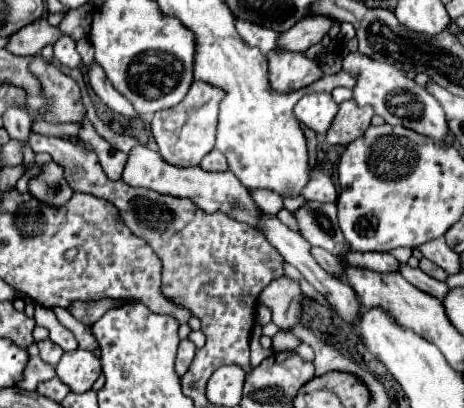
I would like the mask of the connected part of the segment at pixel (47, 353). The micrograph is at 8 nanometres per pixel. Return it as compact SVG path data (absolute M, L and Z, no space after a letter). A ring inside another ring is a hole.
M50 339L40 341L40 343L38 343L38 349L40 349L42 361L48 363L48 365L52 365L52 367L58 365L58 361L60 361L60 357L62 357L62 353L64 353L64 351L62 351L56 343L52 343Z

